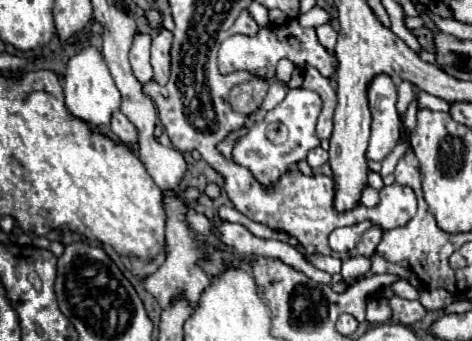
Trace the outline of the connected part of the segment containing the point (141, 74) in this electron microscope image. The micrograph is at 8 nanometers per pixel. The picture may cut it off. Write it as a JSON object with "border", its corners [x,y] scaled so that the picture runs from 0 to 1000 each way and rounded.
{"border":[[[288,103],[275,144],[275,191],[297,243],[314,243],[326,232],[318,191],[318,103]]]}

